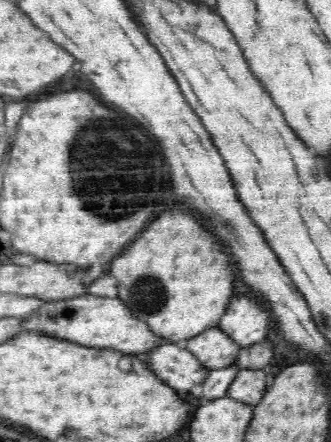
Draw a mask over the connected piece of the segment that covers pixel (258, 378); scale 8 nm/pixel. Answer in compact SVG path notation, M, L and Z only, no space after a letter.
M246 369L236 372L232 385L228 387L228 397L234 401L246 403L248 407L256 407L266 393L264 389L264 371Z

